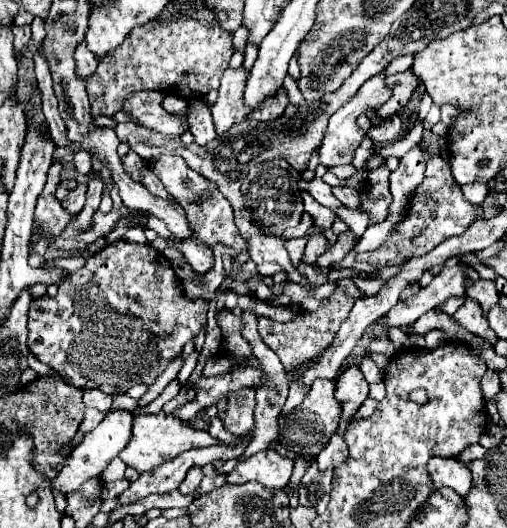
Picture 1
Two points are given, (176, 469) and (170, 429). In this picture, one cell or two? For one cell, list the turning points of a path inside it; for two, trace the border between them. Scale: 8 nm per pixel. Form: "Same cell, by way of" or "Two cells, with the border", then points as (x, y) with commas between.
Two cells, with the border (141, 473), (158, 469), (165, 462), (170, 462), (173, 458), (187, 450), (224, 445)

